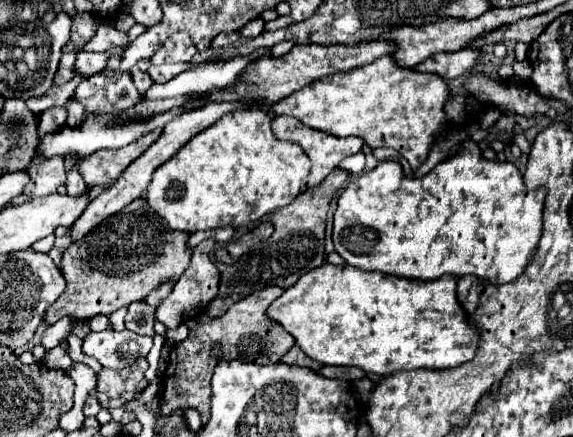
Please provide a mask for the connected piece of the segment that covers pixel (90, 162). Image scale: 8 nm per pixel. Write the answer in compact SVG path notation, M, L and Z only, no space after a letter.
M139 138L129 146L123 146L121 150L99 150L97 154L81 162L81 174L87 186L111 184L143 152L145 152L145 138Z

